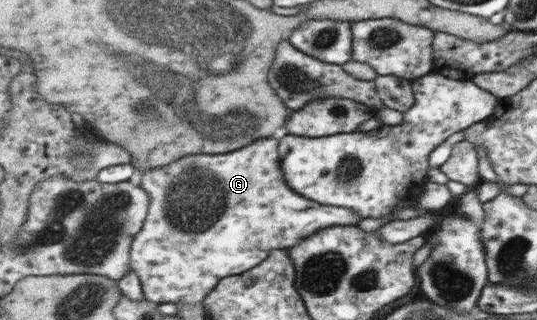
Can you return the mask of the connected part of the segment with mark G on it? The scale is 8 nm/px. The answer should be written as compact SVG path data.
M274 136L230 153L186 155L166 167L144 170L140 183L150 191L150 219L145 219L146 231L133 239L134 273L140 279L145 300L156 304L203 303L220 279L248 272L272 251L294 247L326 227L356 226L362 220L351 209L322 205L294 191L286 181L279 159L279 139Z

